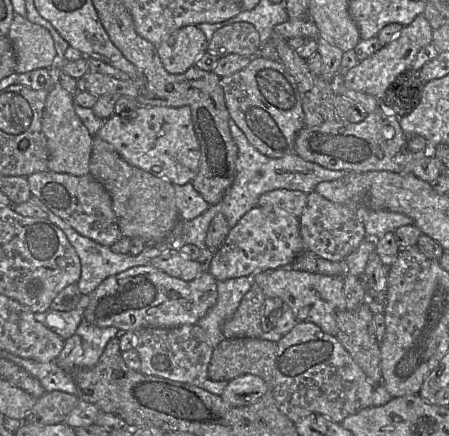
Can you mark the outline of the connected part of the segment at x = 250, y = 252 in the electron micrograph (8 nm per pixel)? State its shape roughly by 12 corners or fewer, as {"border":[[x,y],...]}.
{"border":[[256,206],[207,271],[217,281],[289,266],[304,250],[299,217]]}

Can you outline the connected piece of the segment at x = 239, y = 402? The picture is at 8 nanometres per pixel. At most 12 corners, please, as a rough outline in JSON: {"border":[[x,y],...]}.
{"border":[[245,374],[228,382],[221,397],[233,407],[253,404],[265,381]]}

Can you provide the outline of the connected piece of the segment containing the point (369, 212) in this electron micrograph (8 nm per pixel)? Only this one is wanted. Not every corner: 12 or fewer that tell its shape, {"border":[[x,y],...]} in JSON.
{"border":[[357,207],[366,238],[380,239],[413,219],[389,210]]}

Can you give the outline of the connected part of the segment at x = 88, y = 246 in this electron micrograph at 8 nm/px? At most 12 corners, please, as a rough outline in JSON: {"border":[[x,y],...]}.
{"border":[[39,198],[31,201],[65,233],[81,262],[78,287],[91,295],[106,278],[149,264],[169,240],[138,255],[115,253],[79,234]]}

